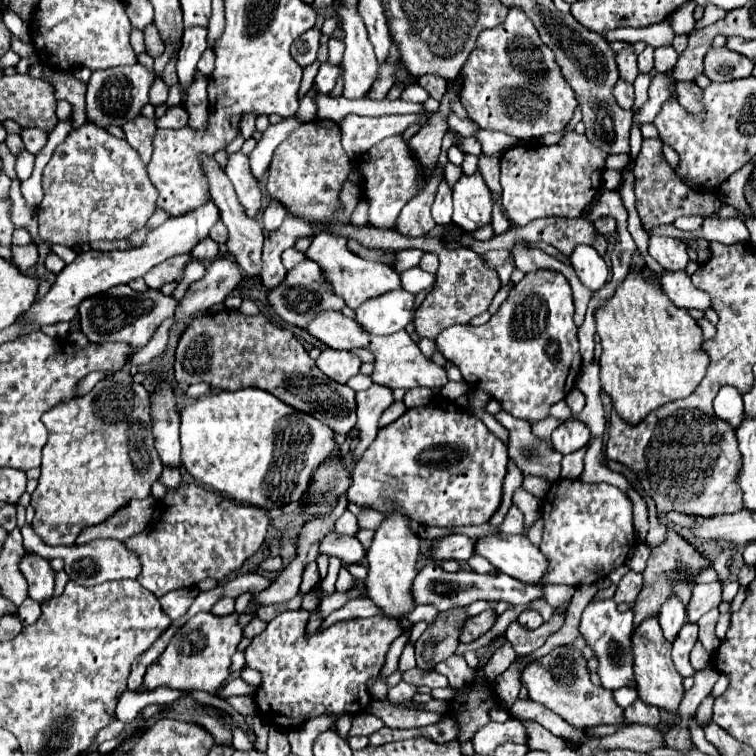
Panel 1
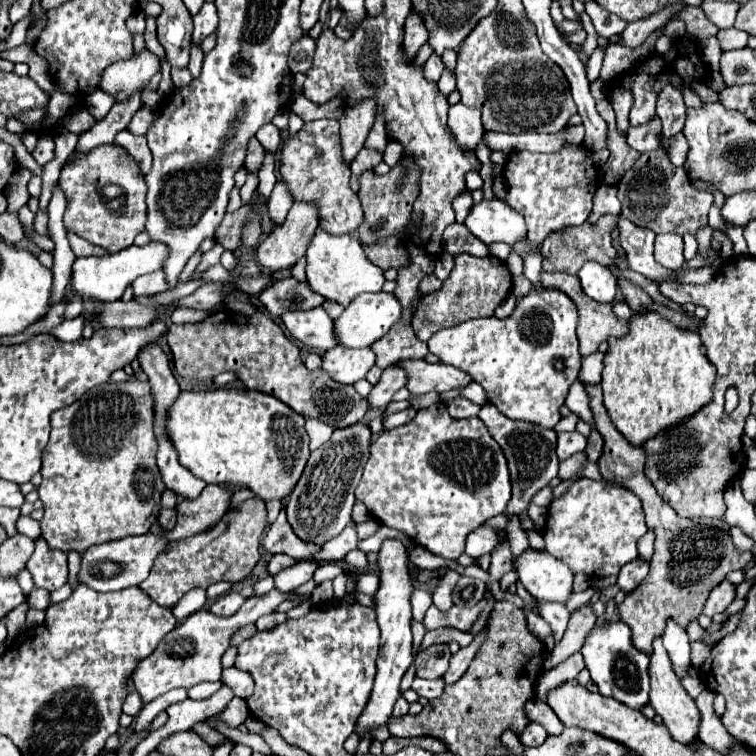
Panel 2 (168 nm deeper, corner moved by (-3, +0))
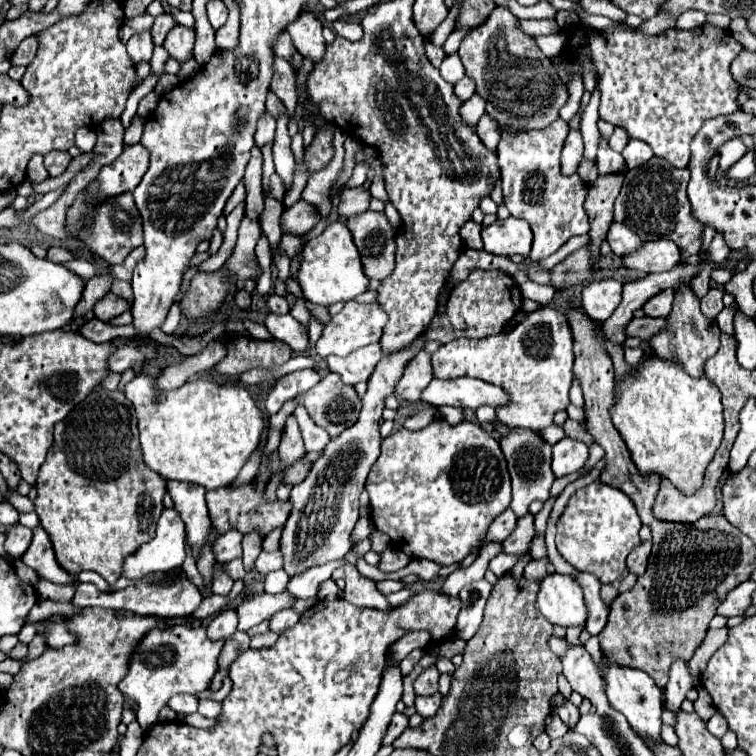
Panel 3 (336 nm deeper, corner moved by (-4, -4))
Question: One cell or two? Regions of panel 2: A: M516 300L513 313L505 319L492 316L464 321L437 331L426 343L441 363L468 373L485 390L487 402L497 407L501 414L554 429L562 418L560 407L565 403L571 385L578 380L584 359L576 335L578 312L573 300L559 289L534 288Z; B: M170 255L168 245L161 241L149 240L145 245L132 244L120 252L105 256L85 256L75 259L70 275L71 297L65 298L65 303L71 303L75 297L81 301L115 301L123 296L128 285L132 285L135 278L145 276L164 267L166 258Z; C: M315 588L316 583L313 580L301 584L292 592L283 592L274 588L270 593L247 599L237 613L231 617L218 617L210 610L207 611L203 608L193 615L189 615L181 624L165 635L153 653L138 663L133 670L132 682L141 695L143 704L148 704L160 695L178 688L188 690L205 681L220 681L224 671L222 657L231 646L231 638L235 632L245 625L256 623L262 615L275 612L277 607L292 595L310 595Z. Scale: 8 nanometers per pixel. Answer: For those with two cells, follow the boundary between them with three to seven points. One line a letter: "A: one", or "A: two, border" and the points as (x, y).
A: one
B: one
C: one

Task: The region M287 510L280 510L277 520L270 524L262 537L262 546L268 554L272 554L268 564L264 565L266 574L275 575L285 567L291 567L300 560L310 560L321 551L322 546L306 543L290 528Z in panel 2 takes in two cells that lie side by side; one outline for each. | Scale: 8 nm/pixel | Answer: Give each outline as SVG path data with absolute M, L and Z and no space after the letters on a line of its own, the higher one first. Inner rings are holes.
M280 510L277 520L270 524L265 534L262 537L262 546L268 554L289 555L295 560L310 560L314 555L321 551L322 546L312 543L306 543L294 533L293 528L290 528L290 523L287 519L287 510Z
M283 553L281 554L276 554L273 555L272 558L270 559L268 564L264 565L264 568L267 568L265 570L266 574L275 575L275 573L279 573L281 569L285 569L285 567L291 567L291 565L295 564L296 562L298 563L300 560L295 560L292 557L289 557L289 555L284 555Z

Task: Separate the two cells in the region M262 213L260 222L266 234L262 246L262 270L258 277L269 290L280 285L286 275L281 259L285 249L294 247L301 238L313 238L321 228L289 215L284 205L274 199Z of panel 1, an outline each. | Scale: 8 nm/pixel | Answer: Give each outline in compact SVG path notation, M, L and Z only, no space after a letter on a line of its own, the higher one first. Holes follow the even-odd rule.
M271 199L270 204L265 207L262 213L260 222L263 224L263 230L266 233L275 231L284 222L285 217L289 216L284 205L274 199Z
M289 215L275 231L265 234L262 246L262 270L258 277L267 290L277 287L284 280L287 270L282 265L281 257L285 249L294 247L296 241L301 238L313 238L320 229L315 224Z

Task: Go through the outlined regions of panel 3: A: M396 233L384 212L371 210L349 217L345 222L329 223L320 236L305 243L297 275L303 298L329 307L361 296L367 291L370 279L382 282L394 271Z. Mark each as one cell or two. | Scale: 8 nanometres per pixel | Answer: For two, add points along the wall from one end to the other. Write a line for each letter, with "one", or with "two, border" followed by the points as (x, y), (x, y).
A: two, border (345, 222), (344, 224), (354, 240), (363, 273), (369, 279)

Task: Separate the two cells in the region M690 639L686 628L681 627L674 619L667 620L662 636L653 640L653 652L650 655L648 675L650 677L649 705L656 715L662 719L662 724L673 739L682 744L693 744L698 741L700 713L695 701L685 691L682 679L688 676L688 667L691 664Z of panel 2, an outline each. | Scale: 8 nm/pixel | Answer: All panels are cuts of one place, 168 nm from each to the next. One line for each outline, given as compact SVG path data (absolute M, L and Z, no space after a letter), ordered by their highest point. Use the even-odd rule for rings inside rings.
M669 619L662 633L662 640L675 674L684 679L688 676L688 667L691 664L690 639L686 628L678 625L674 619Z
M662 636L655 637L652 644L653 652L650 655L648 675L650 677L649 705L653 707L656 715L662 719L662 724L671 734L673 739L682 744L693 744L698 741L698 728L700 713L695 701L685 691L682 679L674 672L673 664L663 645Z

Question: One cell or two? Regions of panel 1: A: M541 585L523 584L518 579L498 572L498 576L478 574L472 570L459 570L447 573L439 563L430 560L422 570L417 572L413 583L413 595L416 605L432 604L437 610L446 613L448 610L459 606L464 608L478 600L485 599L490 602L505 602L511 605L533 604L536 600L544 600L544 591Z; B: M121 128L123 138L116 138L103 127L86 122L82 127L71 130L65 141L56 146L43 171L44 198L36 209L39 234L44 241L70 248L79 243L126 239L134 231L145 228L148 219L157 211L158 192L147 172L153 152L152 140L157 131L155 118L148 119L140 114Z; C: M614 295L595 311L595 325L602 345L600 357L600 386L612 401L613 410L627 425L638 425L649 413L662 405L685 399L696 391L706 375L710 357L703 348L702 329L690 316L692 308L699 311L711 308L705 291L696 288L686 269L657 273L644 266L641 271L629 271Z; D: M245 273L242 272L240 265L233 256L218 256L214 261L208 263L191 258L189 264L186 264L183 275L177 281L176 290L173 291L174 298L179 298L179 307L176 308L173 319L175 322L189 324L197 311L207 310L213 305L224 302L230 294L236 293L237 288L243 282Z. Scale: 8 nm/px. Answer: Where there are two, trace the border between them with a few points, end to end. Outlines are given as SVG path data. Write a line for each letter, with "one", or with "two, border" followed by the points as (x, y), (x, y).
A: one
B: two, border (123, 138), (135, 151), (146, 164)
C: two, border (641, 271), (640, 275), (646, 281), (654, 283), (678, 307), (688, 310)
D: two, border (207, 263), (205, 273), (187, 289), (181, 300)

